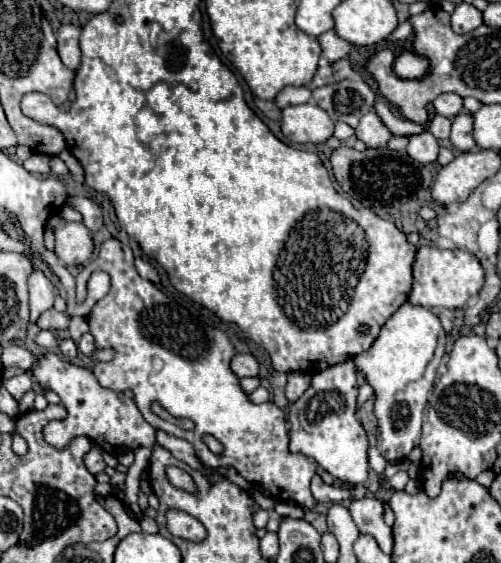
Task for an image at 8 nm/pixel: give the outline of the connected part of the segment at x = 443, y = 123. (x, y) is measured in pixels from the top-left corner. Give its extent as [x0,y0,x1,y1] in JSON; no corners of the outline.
[428,114,452,140]

